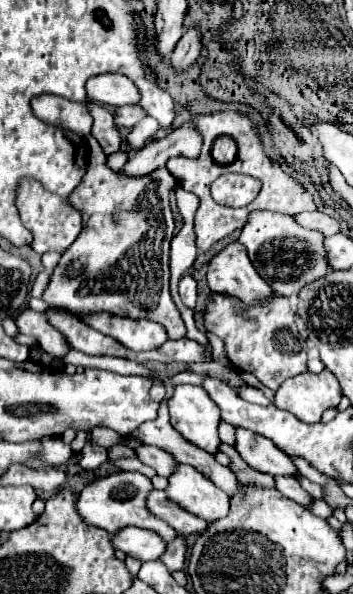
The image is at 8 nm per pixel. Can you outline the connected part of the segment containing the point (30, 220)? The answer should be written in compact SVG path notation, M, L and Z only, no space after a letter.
M23 178L19 182L17 188L17 210L21 214L21 222L25 228L29 228L33 232L33 244L31 248L37 254L45 254L45 252L59 252L63 254L79 236L83 224L81 224L81 216L75 210L69 210L63 200L51 192L47 192L41 182L33 180L33 178Z

